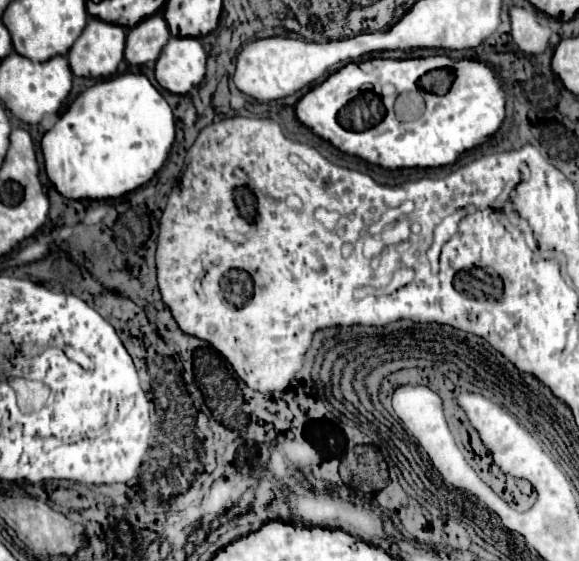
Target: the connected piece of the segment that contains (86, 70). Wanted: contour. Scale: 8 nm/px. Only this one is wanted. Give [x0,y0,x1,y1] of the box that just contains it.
[68,17,126,79]

